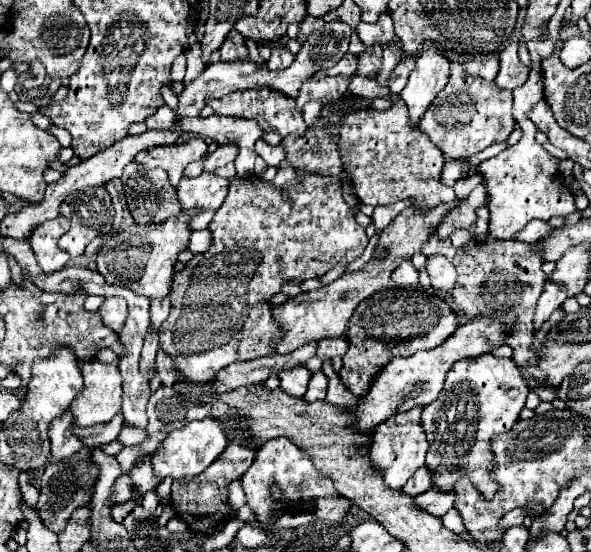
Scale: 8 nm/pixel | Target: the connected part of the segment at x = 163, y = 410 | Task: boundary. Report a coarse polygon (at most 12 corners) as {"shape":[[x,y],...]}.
{"shape":[[171,387],[147,403],[147,441],[117,453],[127,473],[139,455],[151,455],[167,433],[209,417],[209,405],[193,405]]}

